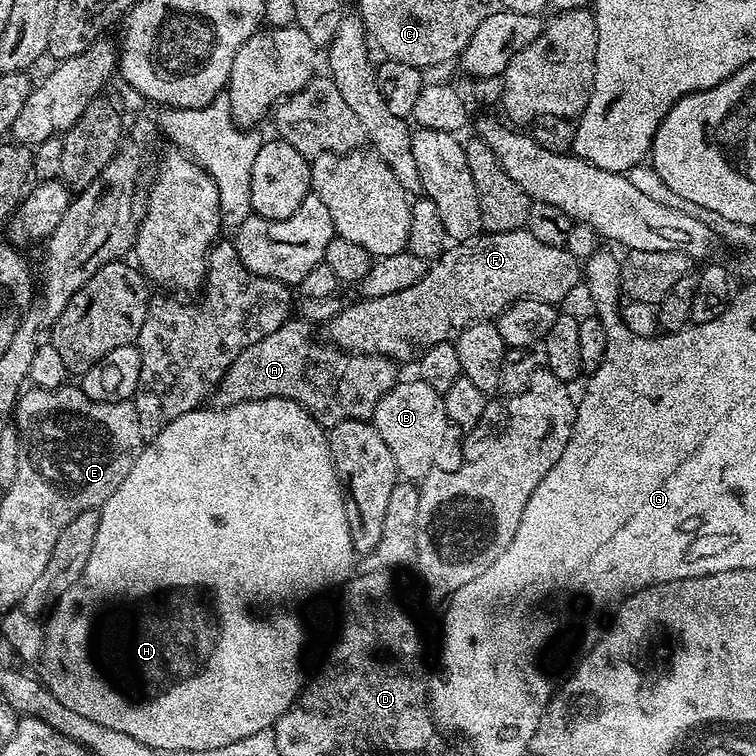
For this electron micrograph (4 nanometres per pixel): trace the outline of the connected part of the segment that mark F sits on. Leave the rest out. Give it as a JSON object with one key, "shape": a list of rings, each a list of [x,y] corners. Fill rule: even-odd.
{"shape":[[[524,228],[509,232],[484,232],[473,240],[461,240],[445,247],[437,260],[431,261],[422,282],[414,282],[398,294],[386,298],[357,299],[357,304],[341,307],[340,313],[326,324],[327,339],[343,352],[360,352],[363,356],[386,356],[389,360],[403,362],[419,357],[430,346],[455,341],[466,326],[483,320],[495,321],[509,306],[519,300],[541,300],[559,305],[582,284],[582,264],[571,256],[567,247],[546,246]]]}

